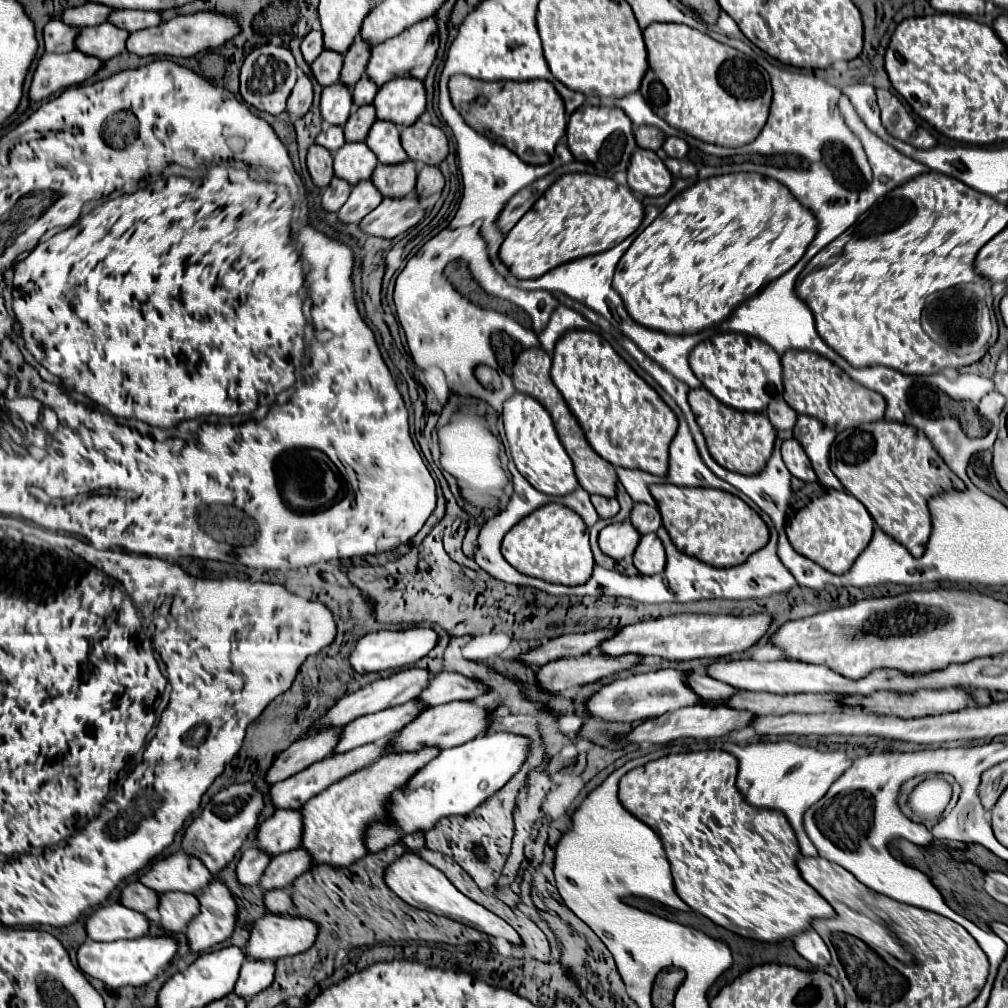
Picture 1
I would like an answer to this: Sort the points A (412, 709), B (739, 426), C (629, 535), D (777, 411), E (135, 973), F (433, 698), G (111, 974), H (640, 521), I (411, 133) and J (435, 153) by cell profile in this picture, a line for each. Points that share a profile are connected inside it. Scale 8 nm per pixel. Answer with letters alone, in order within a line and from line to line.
A
B
C
D
E G
F
H
I J

